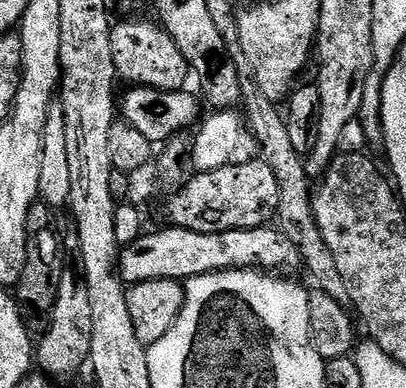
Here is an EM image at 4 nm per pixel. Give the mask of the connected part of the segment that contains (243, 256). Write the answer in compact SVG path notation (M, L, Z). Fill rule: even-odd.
M275 227L234 229L220 233L166 228L160 233L144 232L143 236L133 243L120 248L117 272L128 286L140 285L146 281L186 283L193 277L220 273L226 269L258 269L278 271L283 275L295 275L295 272L300 272L303 264L297 247Z

